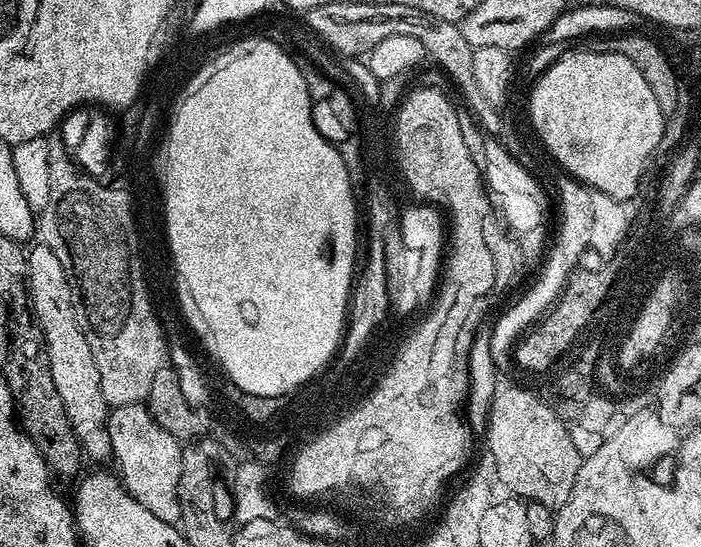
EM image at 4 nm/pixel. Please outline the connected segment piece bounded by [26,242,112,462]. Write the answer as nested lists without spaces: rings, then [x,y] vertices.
[[[43,242],[33,243],[27,249],[28,258],[28,292],[32,296],[32,309],[36,312],[36,320],[44,332],[46,350],[50,358],[50,374],[54,377],[54,386],[62,397],[62,406],[66,406],[66,414],[70,418],[70,426],[80,443],[80,451],[92,460],[112,460],[112,447],[108,433],[109,407],[106,398],[102,398],[102,378],[98,378],[98,362],[94,362],[94,354],[90,350],[90,342],[86,342],[86,334],[82,334],[82,326],[76,317],[76,307],[72,301],[72,287],[66,278],[66,270],[62,270],[62,262]]]

